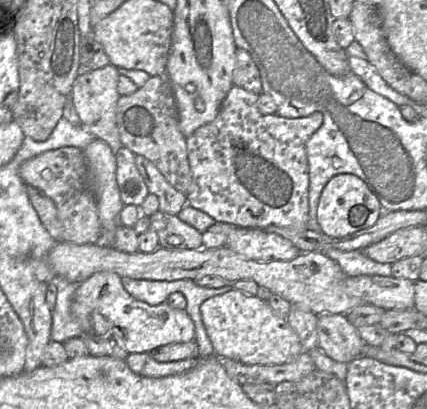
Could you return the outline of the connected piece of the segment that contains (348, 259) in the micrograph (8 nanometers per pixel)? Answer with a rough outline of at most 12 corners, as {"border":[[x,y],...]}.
{"border":[[328,248],[348,277],[392,277],[389,263],[368,258],[362,250]]}

